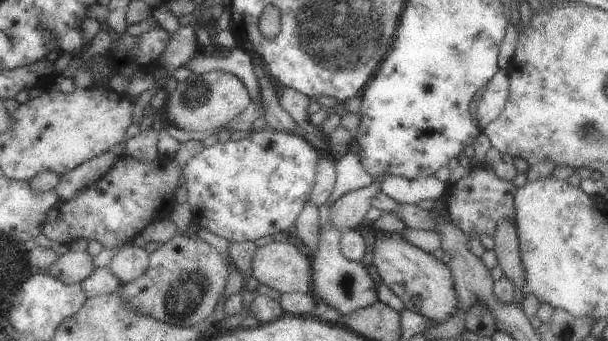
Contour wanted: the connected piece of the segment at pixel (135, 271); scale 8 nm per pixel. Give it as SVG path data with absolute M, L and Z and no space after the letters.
M128 243L112 257L107 269L110 269L111 273L122 283L135 281L147 271L149 254L145 247L133 246Z

